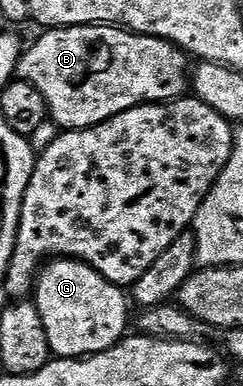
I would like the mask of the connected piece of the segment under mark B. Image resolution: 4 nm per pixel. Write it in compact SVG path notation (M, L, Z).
M89 23L85 27L54 27L42 30L42 35L33 44L26 46L21 52L21 59L17 62L17 75L25 82L35 85L43 93L52 122L58 123L58 128L70 131L82 131L85 127L97 127L103 121L123 113L127 109L137 107L141 103L167 103L171 99L188 96L191 91L191 59L185 51L166 39L157 39L154 35L138 35L136 31L128 30L120 25L98 25Z

